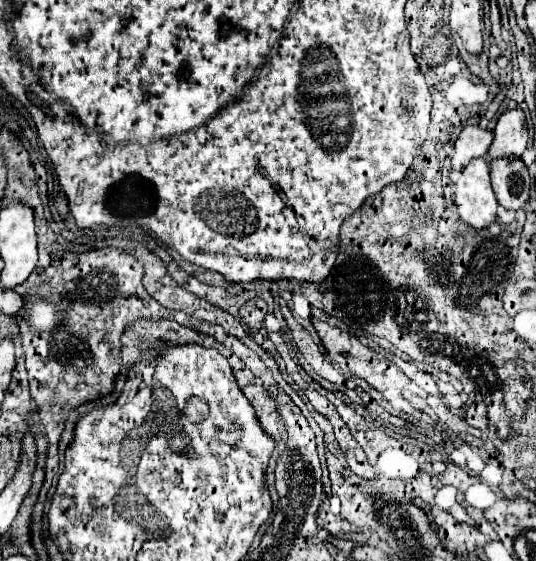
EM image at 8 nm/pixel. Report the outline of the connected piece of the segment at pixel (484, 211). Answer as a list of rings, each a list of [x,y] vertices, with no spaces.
[[[471,160],[455,182],[455,206],[459,216],[475,230],[487,228],[497,218],[497,198],[489,182],[489,162]]]

